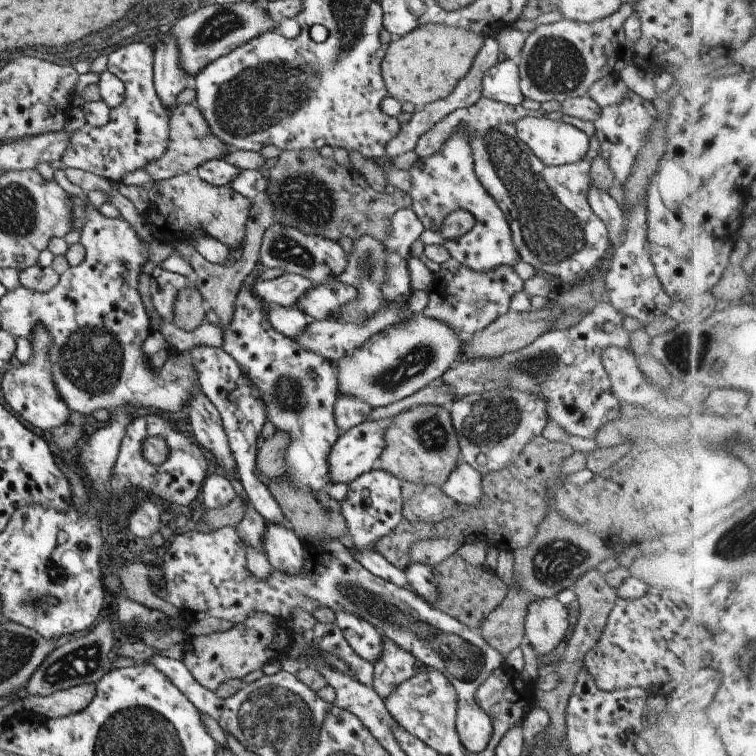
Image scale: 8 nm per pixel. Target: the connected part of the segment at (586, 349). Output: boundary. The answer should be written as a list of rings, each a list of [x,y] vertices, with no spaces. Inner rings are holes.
[[[610,302],[599,303],[575,326],[548,331],[532,344],[498,358],[460,360],[441,376],[440,381],[450,388],[456,401],[471,394],[493,395],[503,388],[542,397],[547,404],[549,421],[561,426],[568,435],[594,439],[603,424],[620,417],[620,400],[611,390],[602,366],[601,350],[610,345],[623,349],[630,346],[630,332],[623,328],[623,317]],[[608,324],[614,326],[610,332],[604,329]]]

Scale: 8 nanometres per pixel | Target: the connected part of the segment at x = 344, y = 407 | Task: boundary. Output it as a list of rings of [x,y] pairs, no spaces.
[[[340,395],[335,402],[334,416],[339,434],[345,435],[351,428],[366,421],[371,413],[369,404],[364,401]]]

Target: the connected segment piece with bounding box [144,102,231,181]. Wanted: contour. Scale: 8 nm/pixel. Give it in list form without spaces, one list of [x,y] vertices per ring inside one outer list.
[[[194,102],[178,105],[169,118],[169,144],[162,158],[150,161],[144,168],[154,181],[176,175],[196,172],[197,168],[212,159],[222,159],[231,148],[211,131],[204,115]]]

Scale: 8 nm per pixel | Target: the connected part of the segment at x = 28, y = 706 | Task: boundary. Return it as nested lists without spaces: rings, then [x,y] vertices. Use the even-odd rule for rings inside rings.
[[[79,683],[75,687],[56,691],[51,695],[26,695],[24,712],[32,712],[48,718],[58,718],[80,712],[94,698],[95,683]]]

